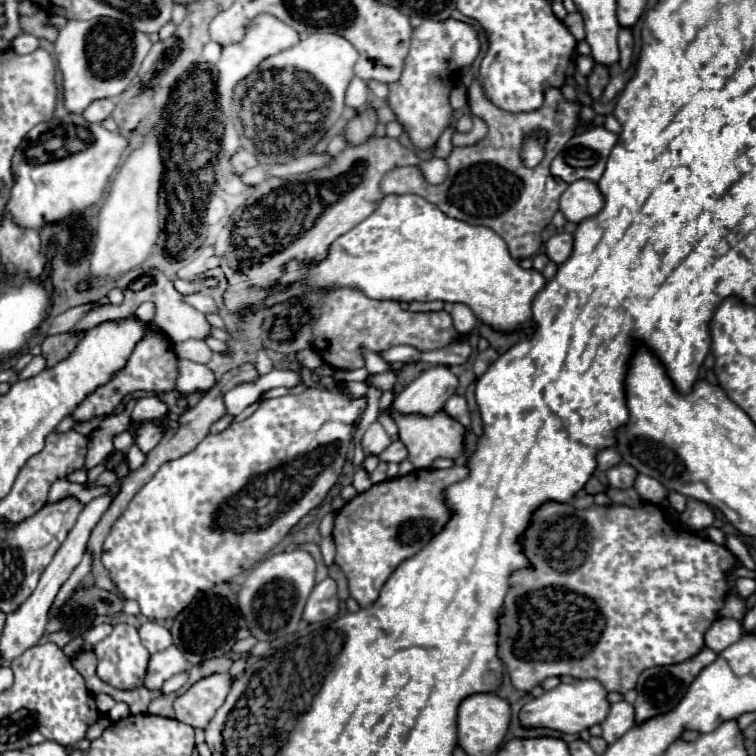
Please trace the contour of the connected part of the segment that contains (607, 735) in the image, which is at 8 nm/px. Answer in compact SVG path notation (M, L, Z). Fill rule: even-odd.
M621 700L617 704L611 704L607 718L601 722L603 738L607 740L607 744L613 744L627 730L631 730L633 724L635 724L635 714L633 714L633 706L629 702Z

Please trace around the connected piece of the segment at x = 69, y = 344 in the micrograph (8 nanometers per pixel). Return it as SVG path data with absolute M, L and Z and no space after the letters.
M69 330L63 334L55 334L55 336L47 336L41 344L43 348L43 356L47 358L47 368L53 368L57 362L65 360L77 346L77 342L83 338L85 332L77 332L77 330Z

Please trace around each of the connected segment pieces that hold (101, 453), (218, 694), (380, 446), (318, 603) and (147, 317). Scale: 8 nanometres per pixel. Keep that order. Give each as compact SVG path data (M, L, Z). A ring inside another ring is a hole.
M135 400L127 404L127 408L121 414L115 416L105 416L101 420L101 424L89 434L89 446L87 446L87 460L85 460L85 468L93 468L107 458L114 450L113 438L117 434L123 432L125 422L129 422L131 410L135 406Z
M215 672L195 682L173 702L175 718L193 728L206 728L215 710L221 708L235 678L229 672Z
M375 422L375 424L371 424L369 430L365 432L361 444L363 444L365 456L379 456L379 454L391 444L391 438L389 438L387 432L383 430L383 426L381 426L379 422Z
M327 576L309 594L309 602L305 604L303 620L307 620L307 622L325 622L325 620L335 618L337 610L339 610L337 584L335 584L333 578Z
M143 302L143 304L137 308L135 316L137 316L139 320L143 320L143 322L151 322L153 316L155 316L155 306L153 306L153 302Z

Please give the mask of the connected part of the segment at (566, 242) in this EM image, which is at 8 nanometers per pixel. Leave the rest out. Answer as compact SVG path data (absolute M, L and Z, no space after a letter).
M561 232L561 234L555 234L547 240L545 244L545 254L555 262L555 264L563 264L569 254L573 252L573 234L569 232Z

